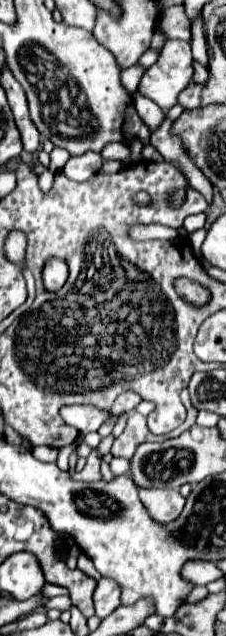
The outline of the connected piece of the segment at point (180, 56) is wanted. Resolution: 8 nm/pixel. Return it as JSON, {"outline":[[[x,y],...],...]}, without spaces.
{"outline":[[[168,40],[156,64],[144,72],[138,92],[154,100],[162,110],[170,110],[176,104],[178,94],[192,82],[192,72],[190,44]]]}

